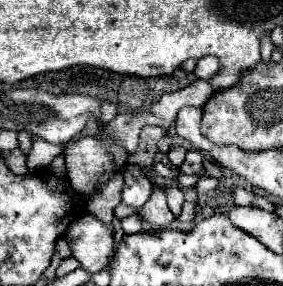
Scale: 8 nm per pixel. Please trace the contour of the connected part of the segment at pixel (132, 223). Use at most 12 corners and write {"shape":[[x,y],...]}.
{"shape":[[138,216],[120,220],[124,234],[136,234],[142,230]]}

